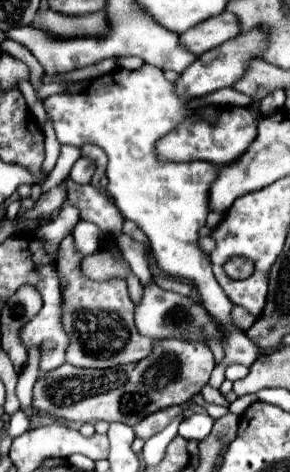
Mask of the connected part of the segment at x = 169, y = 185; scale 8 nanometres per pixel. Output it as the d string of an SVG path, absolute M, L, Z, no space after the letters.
M145 64L141 70L125 70L119 68L119 72L111 72L105 74L101 78L95 78L91 86L87 86L83 92L79 94L53 94L49 98L43 100L43 106L53 122L57 140L61 144L71 144L81 148L83 144L95 144L99 148L105 150L109 164L107 164L107 192L111 194L111 198L115 200L115 206L121 210L121 214L125 216L125 220L135 222L151 240L151 248L157 260L157 266L163 270L163 274L171 276L171 278L179 278L185 282L191 282L197 292L199 292L199 302L205 308L205 312L213 318L213 322L219 326L221 330L221 344L225 350L223 360L215 366L209 386L211 388L219 388L223 382L223 374L225 368L229 364L243 364L243 366L251 366L255 360L261 358L261 348L257 344L253 344L247 334L237 328L231 320L231 310L233 310L233 302L227 298L227 294L223 292L223 288L217 284L215 276L213 276L213 266L211 266L211 258L209 254L205 254L203 250L199 250L199 228L205 226L207 214L209 214L209 190L219 174L219 168L211 162L205 160L193 160L193 162L165 162L157 158L155 152L155 144L159 138L167 136L171 130L177 128L177 124L181 124L185 118L189 118L191 114L199 114L201 118L205 118L209 124L217 122L217 114L219 108L217 106L203 106L199 110L191 110L187 108L189 98L179 98L175 94L175 86L163 76L163 72L151 64Z

